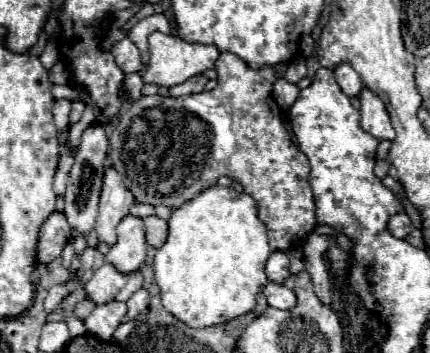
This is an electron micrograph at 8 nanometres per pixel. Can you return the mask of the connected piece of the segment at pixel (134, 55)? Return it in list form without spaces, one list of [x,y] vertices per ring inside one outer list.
[[[124,37],[122,41],[118,41],[110,53],[114,55],[114,61],[116,65],[124,71],[124,73],[134,73],[134,71],[140,71],[142,69],[142,61],[140,61],[140,51],[138,47],[128,39]]]

